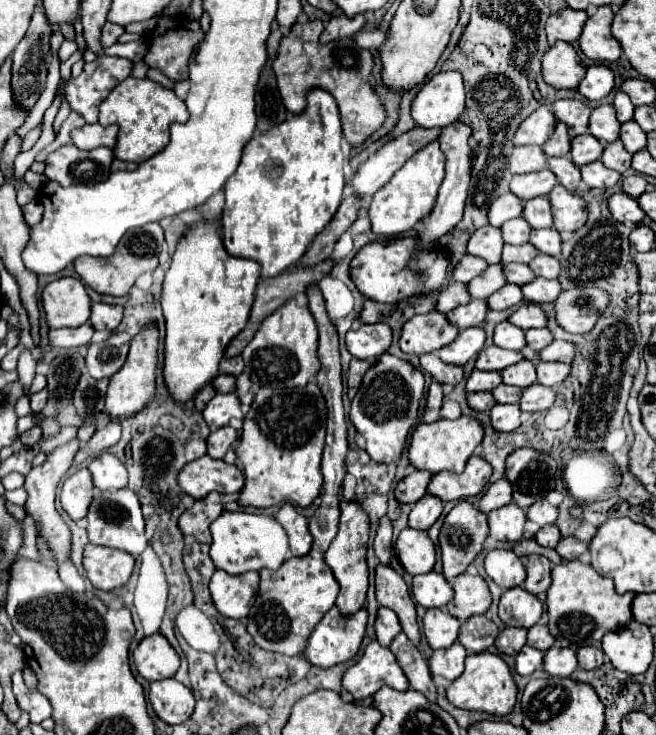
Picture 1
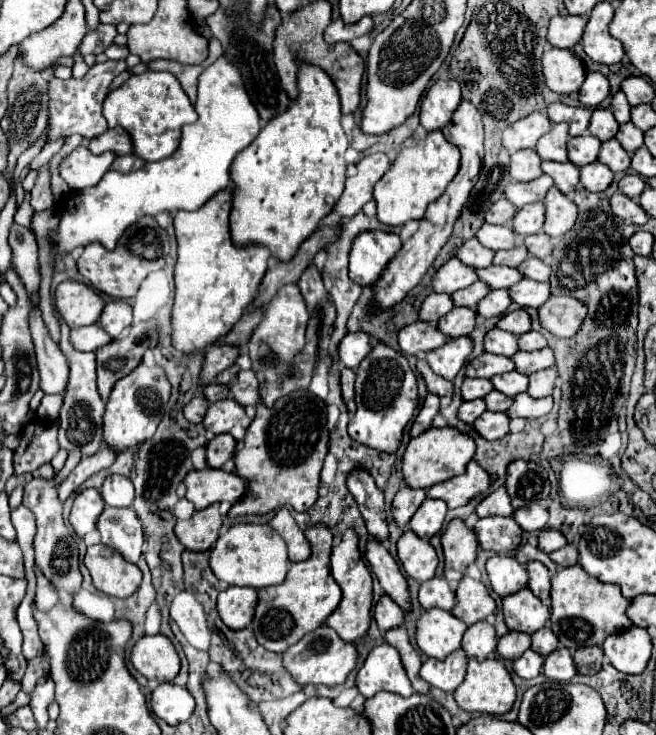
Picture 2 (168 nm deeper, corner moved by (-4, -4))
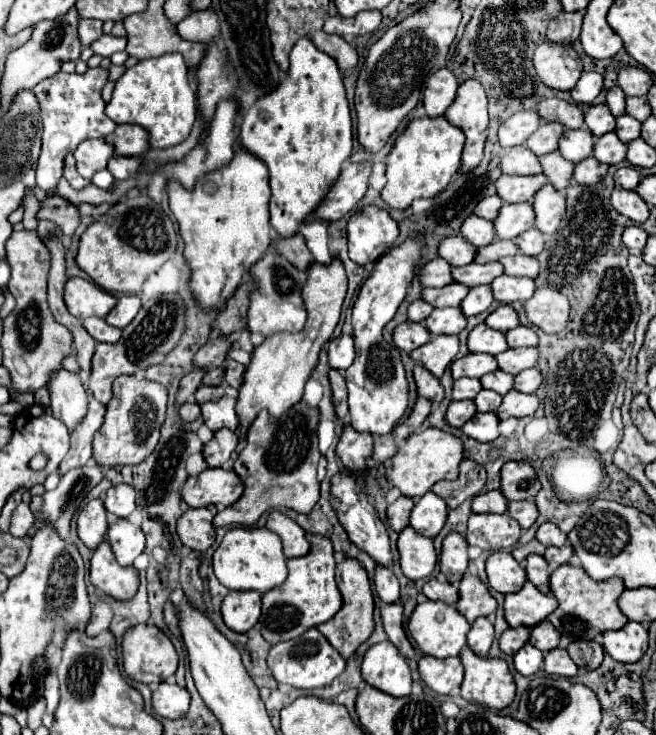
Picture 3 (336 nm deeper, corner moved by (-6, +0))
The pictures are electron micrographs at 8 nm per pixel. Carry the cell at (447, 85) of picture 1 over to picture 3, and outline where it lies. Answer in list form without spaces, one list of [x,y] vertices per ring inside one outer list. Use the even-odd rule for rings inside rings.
[[[437,70],[429,82],[427,88],[423,92],[423,104],[425,104],[425,112],[429,118],[437,118],[443,116],[445,110],[453,104],[455,96],[457,96],[457,88],[459,82],[457,78],[447,70]]]

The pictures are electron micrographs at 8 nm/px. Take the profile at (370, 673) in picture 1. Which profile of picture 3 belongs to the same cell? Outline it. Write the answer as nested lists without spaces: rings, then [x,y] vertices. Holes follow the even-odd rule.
[[[389,640],[379,642],[365,652],[361,674],[369,686],[385,694],[391,696],[411,694],[409,664]]]

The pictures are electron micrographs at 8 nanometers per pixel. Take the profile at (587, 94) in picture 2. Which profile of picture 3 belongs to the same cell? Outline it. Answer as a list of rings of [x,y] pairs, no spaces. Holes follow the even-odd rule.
[[[583,72],[575,88],[571,90],[571,98],[577,104],[591,104],[601,90],[603,90],[603,76],[597,72]]]

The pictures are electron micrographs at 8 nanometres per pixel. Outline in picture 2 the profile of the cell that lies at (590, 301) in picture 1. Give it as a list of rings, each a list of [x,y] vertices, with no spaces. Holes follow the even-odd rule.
[[[549,296],[537,312],[541,326],[557,338],[571,338],[587,316],[585,304],[571,296]]]

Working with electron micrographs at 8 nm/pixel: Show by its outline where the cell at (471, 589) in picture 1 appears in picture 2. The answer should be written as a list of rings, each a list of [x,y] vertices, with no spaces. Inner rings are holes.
[[[463,576],[463,580],[459,582],[457,602],[455,602],[455,608],[451,610],[451,614],[461,618],[467,626],[471,626],[477,620],[485,620],[493,612],[495,612],[495,602],[489,596],[483,582]]]

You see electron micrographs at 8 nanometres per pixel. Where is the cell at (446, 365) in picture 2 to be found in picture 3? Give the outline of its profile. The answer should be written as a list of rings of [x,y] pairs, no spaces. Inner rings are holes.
[[[433,336],[431,342],[413,350],[411,358],[417,364],[423,364],[427,370],[431,370],[431,374],[441,378],[445,368],[455,360],[457,352],[459,352],[457,336]]]

